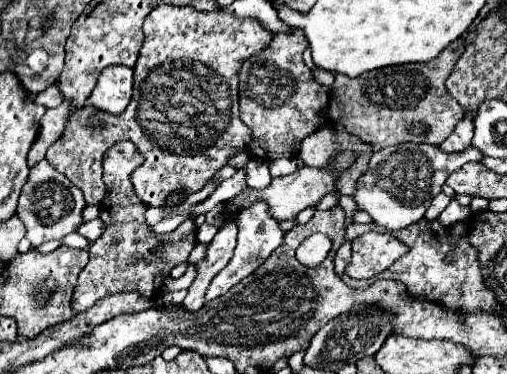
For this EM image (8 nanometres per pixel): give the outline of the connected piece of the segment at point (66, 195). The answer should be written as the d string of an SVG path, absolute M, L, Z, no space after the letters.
M40 161L30 169L30 177L22 187L18 201L18 217L26 225L26 239L32 247L40 247L46 241L62 239L68 233L76 231L82 225L82 211L86 207L86 199L80 189L76 189L66 175L60 175L48 161Z

